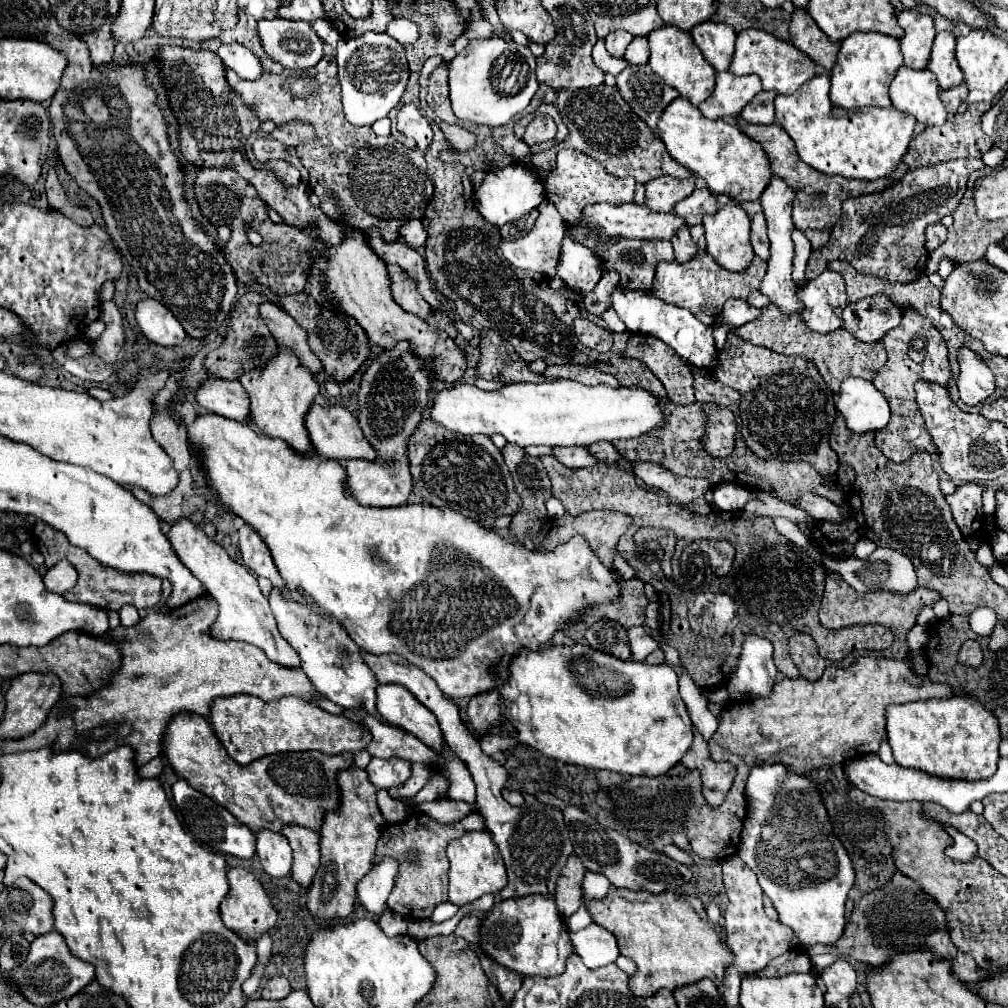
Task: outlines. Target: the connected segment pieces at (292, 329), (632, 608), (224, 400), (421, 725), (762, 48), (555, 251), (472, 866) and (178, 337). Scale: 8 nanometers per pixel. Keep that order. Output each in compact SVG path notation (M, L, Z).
M264 302L260 306L260 316L264 318L264 322L278 346L292 348L294 354L302 360L302 364L306 368L310 368L314 374L318 370L322 370L318 356L314 356L314 352L308 346L306 332L280 306L276 306L274 302Z
M626 580L622 582L622 600L616 604L598 606L596 610L610 620L620 622L624 628L640 626L644 622L644 608L646 608L646 596L644 596L644 582L642 580Z
M210 378L196 392L196 400L208 412L220 414L236 422L250 422L250 398L238 380L214 380Z
M378 684L376 708L386 722L414 734L432 750L440 752L442 732L436 716L426 706L418 704L406 688L400 684Z
M748 28L738 34L736 50L728 70L736 76L744 74L760 76L764 90L774 90L778 94L794 94L806 80L810 80L816 74L816 64L792 42L782 42L780 38L774 38L762 30Z
M544 200L538 206L538 210L540 210L540 216L536 218L534 228L524 238L520 238L520 240L512 240L512 242L500 240L500 250L506 256L506 260L510 264L514 264L516 268L538 272L542 276L554 278L556 276L556 266L558 266L558 260L560 260L560 242L562 242L562 238L566 234L566 228L564 228L562 216L554 208L554 204L550 204L548 200Z
M470 832L470 834L464 834L462 838L450 842L448 860L450 860L448 896L450 896L450 902L454 902L458 906L466 906L468 902L472 902L484 894L496 894L508 882L502 856L488 832Z
M152 298L136 304L136 322L142 334L160 346L180 346L186 338L186 332L174 314Z

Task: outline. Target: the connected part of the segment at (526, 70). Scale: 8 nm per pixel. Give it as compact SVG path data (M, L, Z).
M502 38L470 40L468 48L454 56L448 64L448 84L450 102L454 114L460 120L484 124L484 126L504 126L516 114L520 114L532 100L538 80L536 80L536 58L524 46L516 42L506 42Z

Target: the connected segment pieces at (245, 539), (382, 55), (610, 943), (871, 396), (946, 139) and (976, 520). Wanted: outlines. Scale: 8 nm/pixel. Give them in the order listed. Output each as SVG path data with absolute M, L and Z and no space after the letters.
M242 524L238 528L238 548L242 554L244 564L256 574L256 576L264 576L272 582L274 588L284 590L284 580L278 574L278 568L270 556L270 550L266 548L266 544L262 542L262 538L248 526Z
M366 32L356 38L340 40L336 48L336 64L344 114L350 124L370 126L398 106L408 82L408 62L400 42L384 32Z
M590 924L584 930L572 932L570 938L574 952L588 968L602 968L610 962L616 962L616 958L620 956L616 938L598 924Z
M846 378L842 382L836 408L842 412L846 426L856 434L878 432L890 420L886 396L870 380L862 378Z
M964 84L940 92L940 100L948 112L948 120L942 126L928 126L922 134L912 138L904 156L904 162L910 170L922 166L934 166L938 162L946 162L952 158L980 158L984 152L992 148L990 136L986 136L980 128L982 114L956 114L958 106L966 100L966 96L968 96L968 88Z
M966 482L956 488L954 494L944 496L946 502L950 504L952 516L964 536L970 536L980 530L984 522L984 512L982 512L982 492L984 486L976 482Z

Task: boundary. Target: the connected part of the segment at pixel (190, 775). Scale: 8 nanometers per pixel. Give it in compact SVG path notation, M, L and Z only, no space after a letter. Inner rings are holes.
M180 714L168 724L164 752L176 774L206 796L214 798L214 788L218 784L226 786L230 790L230 798L224 806L254 834L262 828L282 832L282 828L290 824L318 832L324 822L324 814L338 810L340 806L338 772L354 766L352 754L328 756L318 750L272 754L258 758L248 766L240 766L228 756L210 722L194 714Z

